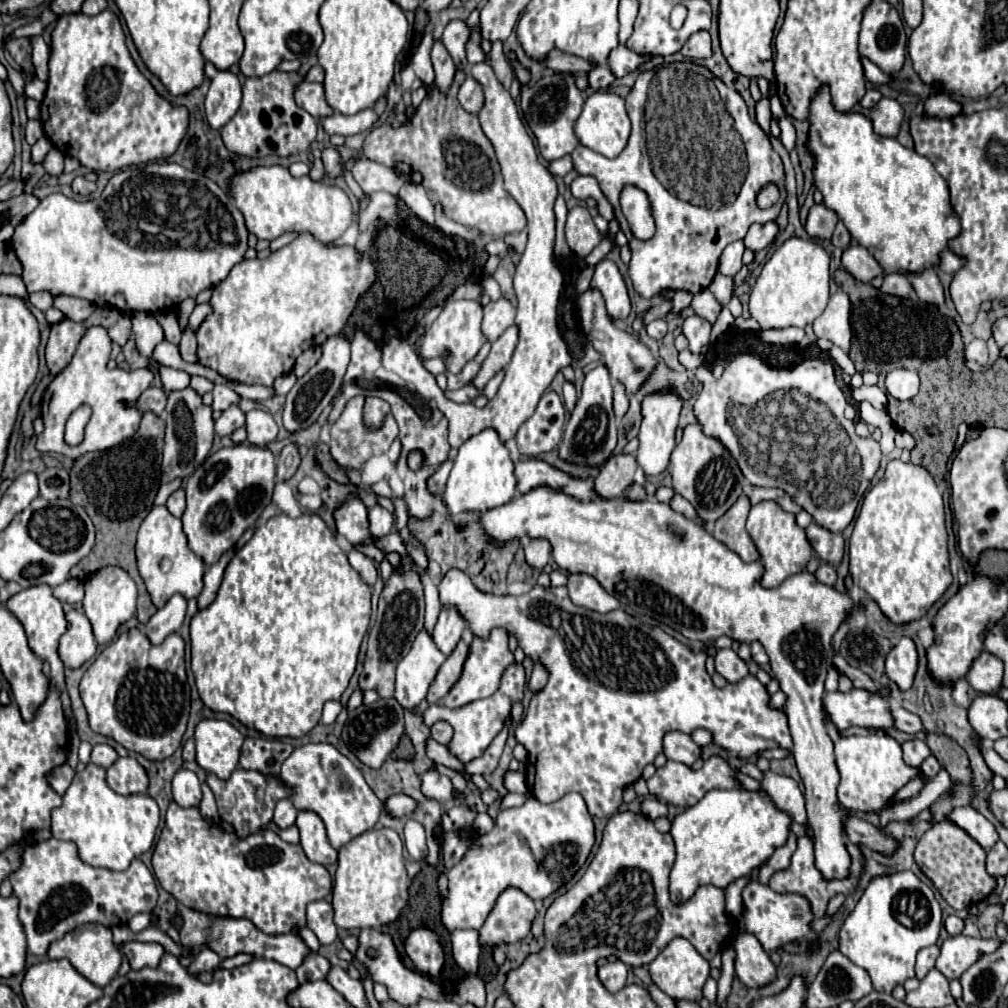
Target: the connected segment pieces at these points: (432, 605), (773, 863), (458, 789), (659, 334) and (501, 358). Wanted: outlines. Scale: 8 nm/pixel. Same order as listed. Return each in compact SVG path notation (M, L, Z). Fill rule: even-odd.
M415 567L419 573L421 573L421 579L423 579L423 587L425 587L425 627L427 631L431 633L431 629L435 627L435 621L437 621L437 615L441 611L441 603L439 603L439 591L437 591L437 583L435 579L431 579L427 575L427 571L423 571L421 567Z
M791 833L789 839L787 839L787 843L785 843L783 847L779 847L779 849L771 855L769 863L761 869L759 881L761 881L761 883L767 883L769 877L771 877L775 871L787 867L787 863L791 861L791 855L793 855L793 851L795 851L795 847L797 847L797 837L795 837L795 833Z
M435 764L435 768L439 772L447 774L447 776L451 779L456 795L461 795L464 792L467 781L462 775L443 765Z
M655 319L653 323L649 323L647 325L647 333L653 339L663 339L667 335L667 323L665 323L665 319Z
M511 325L497 341L493 341L489 357L485 359L483 367L479 369L477 377L475 377L471 383L473 383L477 389L483 389L483 387L487 385L487 381L489 381L499 369L503 369L503 367L509 365L511 355L513 355L513 351L515 351L517 343L519 343L519 327L517 327L517 325Z

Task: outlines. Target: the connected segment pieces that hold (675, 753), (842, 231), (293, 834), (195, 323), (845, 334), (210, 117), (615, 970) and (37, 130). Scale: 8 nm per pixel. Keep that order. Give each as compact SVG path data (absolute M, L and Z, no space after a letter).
M667 731L663 737L663 753L671 761L693 765L701 755L701 749L695 745L691 735L685 735L681 731Z
M839 221L839 223L837 223L835 233L833 233L833 237L831 237L831 243L833 243L835 247L841 247L841 249L849 247L849 243L851 243L851 235L849 235L847 227L843 225L843 221Z
M273 821L267 825L271 831L275 831L283 841L287 841L287 843L299 843L299 831L297 831L297 827L295 825L291 825L289 829L279 829Z
M203 303L203 305L197 305L197 307L193 309L191 317L189 317L189 327L191 327L191 329L199 327L199 323L205 319L205 315L207 315L209 311L211 311L211 309L207 307L207 303Z
M839 289L829 297L829 305L813 321L813 331L817 337L833 341L837 347L849 351L851 347L851 325L849 325L849 297Z
M205 63L205 75L211 79L205 97L205 115L211 127L221 129L241 105L241 83L235 73L221 71L213 63Z
M613 961L613 963L601 965L599 967L599 979L601 979L601 983L605 985L607 991L617 993L617 991L621 991L625 987L627 965L621 963L621 961Z
M29 119L27 127L25 127L25 139L29 145L33 145L39 137L43 137L43 127L39 119Z

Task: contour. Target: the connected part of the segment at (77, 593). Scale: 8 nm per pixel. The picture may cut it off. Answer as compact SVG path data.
M67 579L59 587L55 587L55 597L63 603L79 603L83 599L83 583L79 579Z

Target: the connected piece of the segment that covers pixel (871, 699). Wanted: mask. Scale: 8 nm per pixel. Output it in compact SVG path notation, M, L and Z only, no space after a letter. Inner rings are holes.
M863 689L823 695L823 711L839 731L849 727L893 727L887 691L871 695Z

